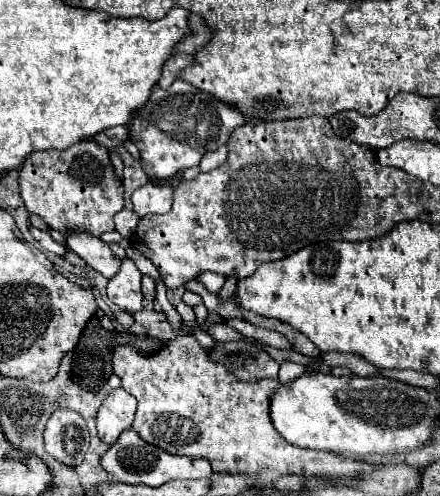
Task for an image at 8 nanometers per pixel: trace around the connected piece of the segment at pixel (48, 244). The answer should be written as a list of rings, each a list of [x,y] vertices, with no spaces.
[[[29,223],[29,231],[31,231],[31,235],[35,237],[35,241],[37,241],[45,251],[51,251],[51,253],[55,253],[55,255],[63,255],[63,253],[65,253],[65,247],[61,247],[59,243],[55,243],[49,233],[35,229],[31,223]]]

